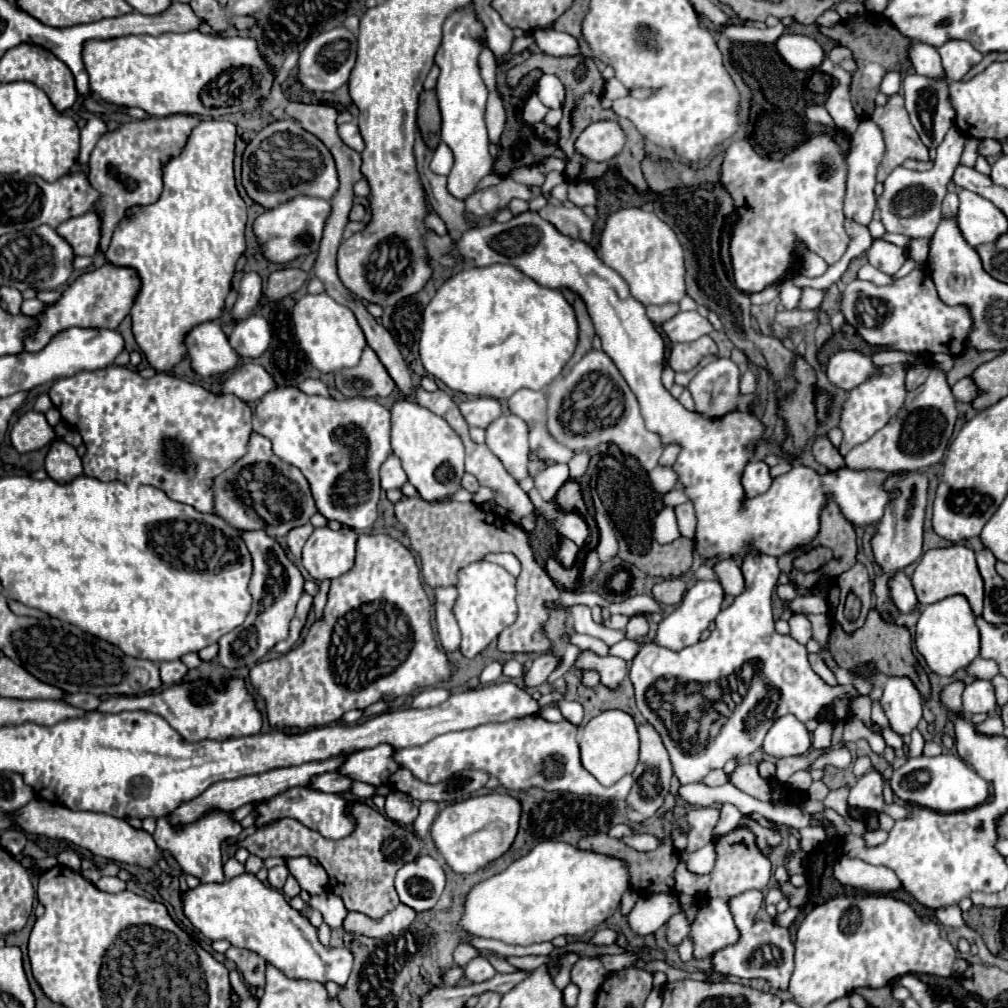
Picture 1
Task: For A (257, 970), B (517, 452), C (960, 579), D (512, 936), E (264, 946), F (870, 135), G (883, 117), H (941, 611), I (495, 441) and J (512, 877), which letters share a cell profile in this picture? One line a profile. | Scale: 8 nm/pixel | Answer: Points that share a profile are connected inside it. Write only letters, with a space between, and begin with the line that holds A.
A
B I
C
D J
E
F
G
H

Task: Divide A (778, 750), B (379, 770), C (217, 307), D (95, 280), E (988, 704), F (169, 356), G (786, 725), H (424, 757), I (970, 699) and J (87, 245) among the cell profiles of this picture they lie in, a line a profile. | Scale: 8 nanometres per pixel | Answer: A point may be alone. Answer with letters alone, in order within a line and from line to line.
A G
B
C F
D
E I
H
J

